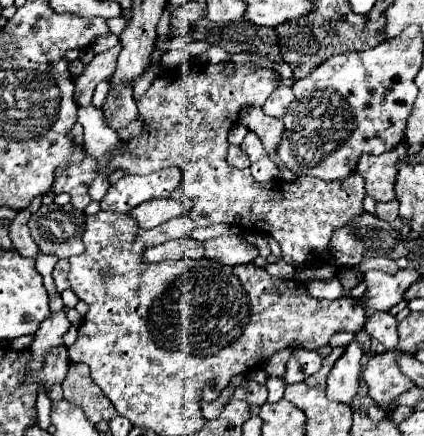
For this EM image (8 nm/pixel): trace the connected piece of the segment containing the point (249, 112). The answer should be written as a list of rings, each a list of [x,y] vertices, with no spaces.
[[[244,107],[244,109],[240,111],[238,123],[246,125],[248,131],[252,131],[252,133],[256,133],[256,135],[260,137],[260,141],[262,141],[262,145],[264,145],[264,151],[266,151],[268,157],[276,163],[276,167],[278,167],[278,171],[280,171],[280,177],[282,177],[284,181],[294,181],[296,175],[294,175],[292,171],[288,171],[288,169],[284,167],[284,163],[282,163],[282,161],[278,159],[278,155],[276,155],[276,147],[278,147],[278,143],[280,143],[280,139],[282,139],[282,133],[284,133],[284,123],[282,123],[280,119],[268,117],[268,115],[266,115],[262,109],[258,109],[258,107]]]

